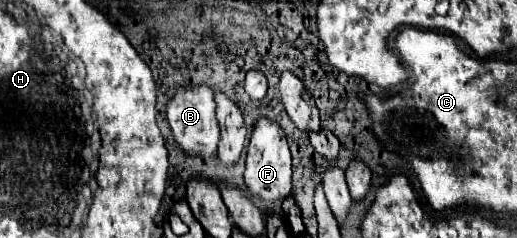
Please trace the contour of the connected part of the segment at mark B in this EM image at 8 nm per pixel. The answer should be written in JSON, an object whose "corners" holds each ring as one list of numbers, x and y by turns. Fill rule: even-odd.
{"corners":[[207,85,197,87,177,87,175,97,167,105,167,121,177,145,187,151,187,155,195,155,201,159,211,159,217,153,219,145,219,125,215,119,215,101,213,91]]}

